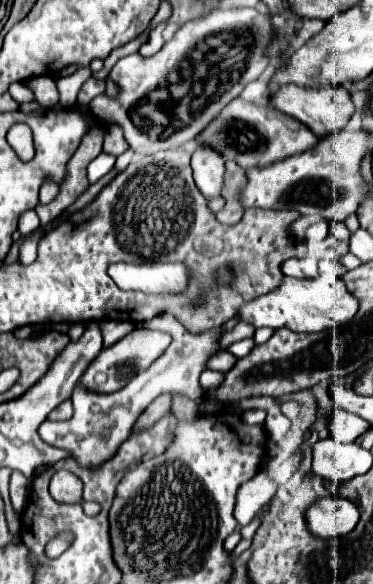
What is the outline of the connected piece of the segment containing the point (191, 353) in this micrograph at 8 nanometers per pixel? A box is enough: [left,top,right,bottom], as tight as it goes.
[39,314,221,468]

